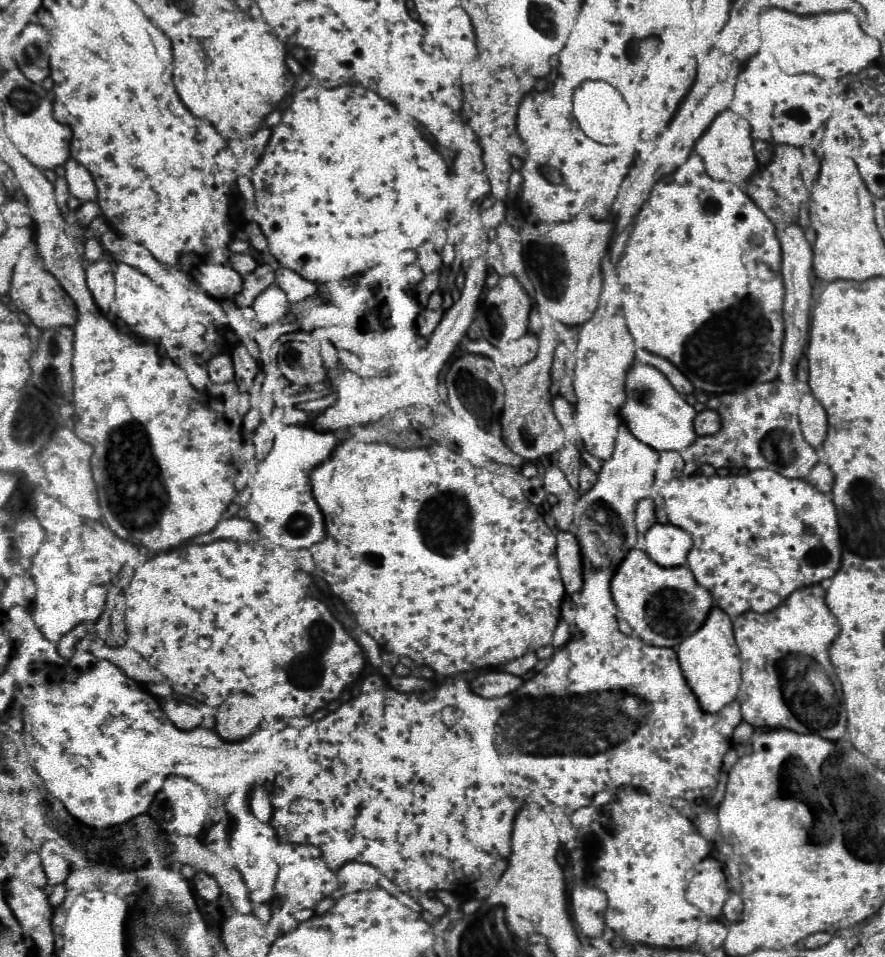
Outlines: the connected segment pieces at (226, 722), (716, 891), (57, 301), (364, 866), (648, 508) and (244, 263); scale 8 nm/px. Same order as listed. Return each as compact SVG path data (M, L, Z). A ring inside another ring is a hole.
M232 693L216 709L214 733L224 741L242 741L262 723L262 711L252 695Z
M714 857L700 861L688 883L686 899L708 917L718 917L730 895L722 863Z
M20 259L14 267L14 275L12 275L12 287L10 287L10 297L16 303L16 307L20 311L24 311L34 325L38 325L40 329L46 327L62 327L62 325L74 325L76 321L76 309L70 301L70 297L62 291L62 287L58 285L58 281L52 277L52 273L48 273L42 265L38 265L36 261L28 261L28 259Z
M360 861L346 863L338 871L338 879L340 879L340 887L346 893L384 889L394 897L404 897L404 893L400 891L400 887L392 879L384 877L384 873L380 873L374 865L368 865L368 863L360 863Z
M642 499L638 503L638 507L636 507L636 527L638 527L638 533L644 533L654 523L656 523L656 519L654 519L654 503L650 499Z
M232 253L228 257L228 265L232 269L236 269L236 273L240 273L240 275L246 275L246 273L250 273L256 267L254 259L248 253Z

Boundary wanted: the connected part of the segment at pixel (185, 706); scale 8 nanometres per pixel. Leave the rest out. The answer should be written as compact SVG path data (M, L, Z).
M170 699L164 705L168 719L178 727L178 729L194 729L200 725L202 721L202 711L198 709L198 705L180 701L180 699Z

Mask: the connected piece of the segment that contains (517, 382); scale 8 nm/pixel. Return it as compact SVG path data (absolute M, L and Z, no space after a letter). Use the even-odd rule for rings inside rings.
M544 331L540 335L540 349L534 361L526 363L518 369L518 373L510 379L504 379L506 387L506 407L502 415L504 423L504 441L506 445L520 455L524 461L534 461L544 455L552 455L554 451L564 447L564 429L558 425L558 421L552 415L552 401L550 401L550 365L552 365L552 353L558 345L558 337L554 333Z

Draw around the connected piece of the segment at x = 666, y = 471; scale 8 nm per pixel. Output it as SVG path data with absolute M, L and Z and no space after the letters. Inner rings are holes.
M664 451L660 453L660 463L658 463L658 471L656 471L656 489L660 485L660 481L668 481L672 477L676 477L678 473L682 473L684 469L684 459L678 451Z

